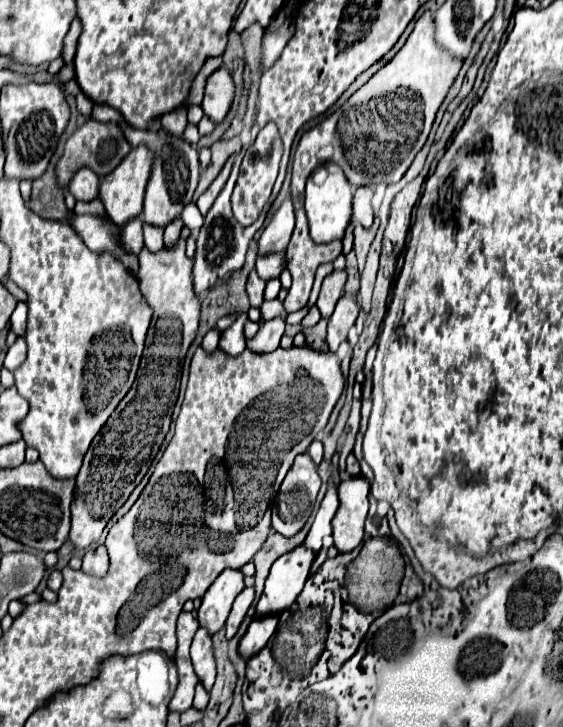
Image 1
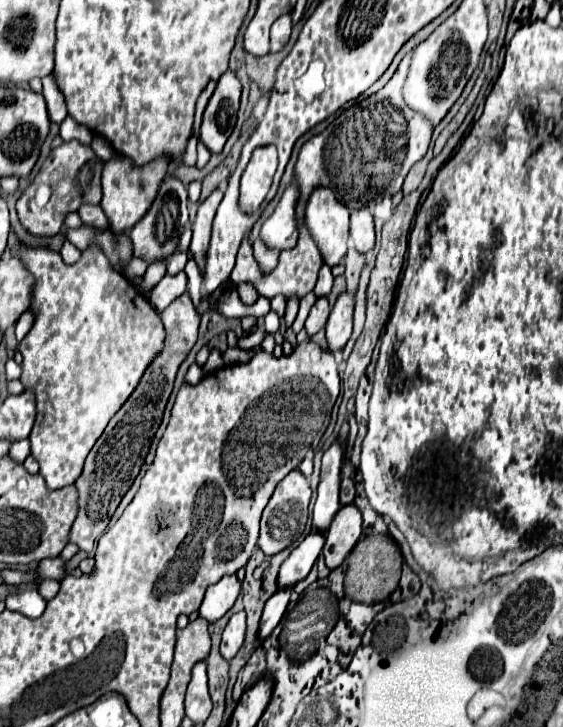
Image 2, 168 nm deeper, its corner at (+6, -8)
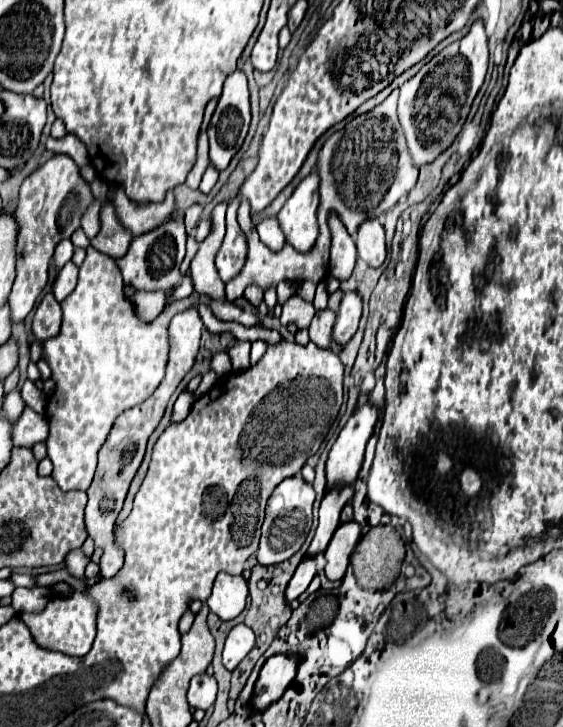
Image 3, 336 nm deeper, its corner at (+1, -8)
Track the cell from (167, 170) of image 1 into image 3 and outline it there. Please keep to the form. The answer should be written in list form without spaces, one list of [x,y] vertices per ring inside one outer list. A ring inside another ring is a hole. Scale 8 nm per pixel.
[[[175,216],[165,224],[161,224],[159,228],[137,236],[131,242],[131,248],[125,254],[125,258],[115,260],[123,276],[123,286],[131,286],[135,290],[147,290],[147,292],[151,290],[169,292],[171,288],[175,288],[181,282],[179,264],[183,262],[185,256],[185,238],[187,236],[185,236],[185,226],[181,216]]]

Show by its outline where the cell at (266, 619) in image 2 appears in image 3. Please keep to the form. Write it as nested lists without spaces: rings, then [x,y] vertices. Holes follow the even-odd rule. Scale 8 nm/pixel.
[[[305,556],[305,558],[301,560],[301,564],[297,566],[297,570],[295,570],[295,574],[293,574],[293,578],[291,578],[289,586],[287,586],[287,602],[293,604],[293,602],[307,590],[307,586],[311,584],[315,572],[317,572],[317,568],[315,568],[315,558]]]

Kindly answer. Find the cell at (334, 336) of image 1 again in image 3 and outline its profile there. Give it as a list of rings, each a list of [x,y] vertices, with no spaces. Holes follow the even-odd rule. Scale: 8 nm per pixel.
[[[345,292],[339,312],[337,312],[337,322],[333,328],[333,340],[337,344],[347,344],[351,336],[357,332],[361,318],[361,296],[357,292]]]

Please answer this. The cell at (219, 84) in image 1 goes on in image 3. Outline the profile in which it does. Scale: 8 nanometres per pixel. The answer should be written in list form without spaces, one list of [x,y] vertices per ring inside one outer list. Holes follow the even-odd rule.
[[[235,70],[231,76],[227,76],[223,84],[223,94],[219,98],[219,104],[215,108],[215,114],[209,124],[209,160],[211,164],[221,172],[229,166],[231,158],[239,152],[251,124],[251,108],[249,108],[249,90],[247,90],[247,78],[241,70]]]

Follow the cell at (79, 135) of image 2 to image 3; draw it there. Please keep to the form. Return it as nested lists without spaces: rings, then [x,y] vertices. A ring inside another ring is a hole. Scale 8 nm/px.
[[[67,134],[65,138],[61,140],[55,140],[55,138],[47,138],[45,142],[45,150],[51,150],[55,154],[67,154],[75,160],[75,164],[79,166],[81,170],[81,176],[87,180],[87,182],[93,182],[95,180],[95,170],[91,168],[89,164],[89,158],[87,158],[87,148],[83,142],[79,142],[73,134]]]

